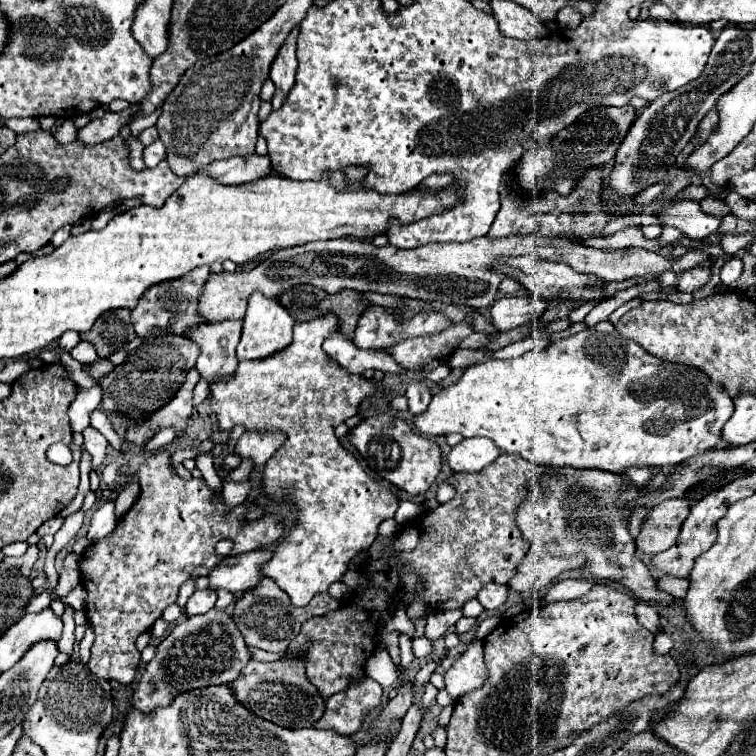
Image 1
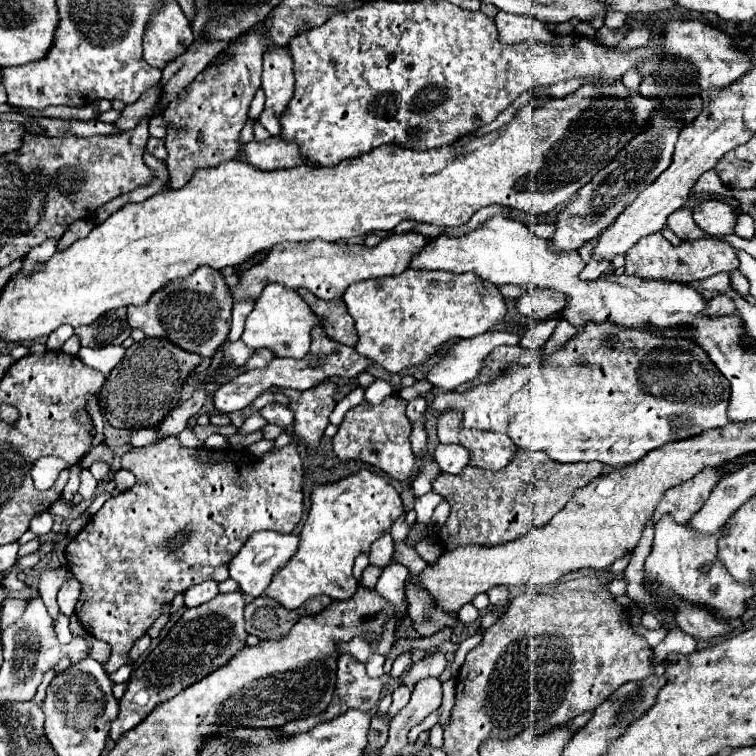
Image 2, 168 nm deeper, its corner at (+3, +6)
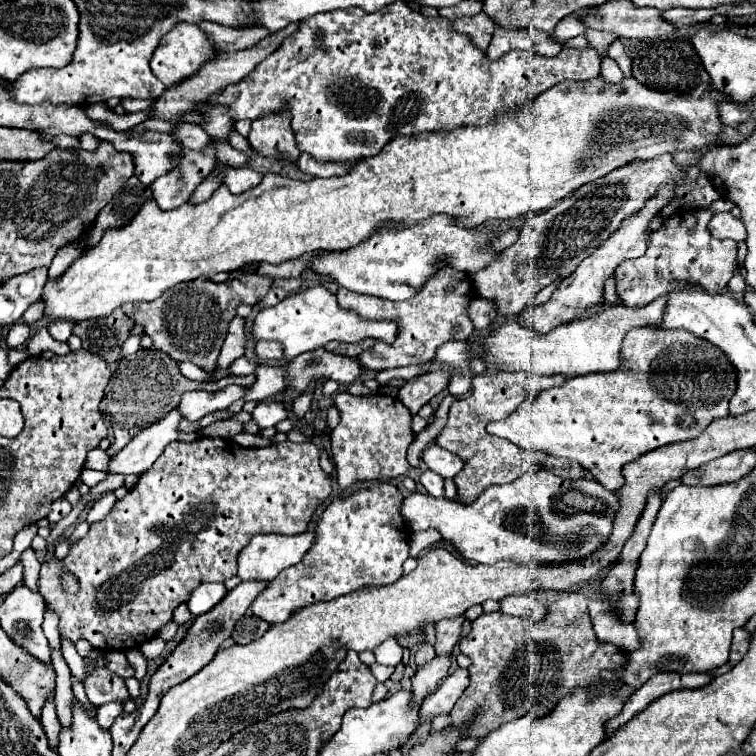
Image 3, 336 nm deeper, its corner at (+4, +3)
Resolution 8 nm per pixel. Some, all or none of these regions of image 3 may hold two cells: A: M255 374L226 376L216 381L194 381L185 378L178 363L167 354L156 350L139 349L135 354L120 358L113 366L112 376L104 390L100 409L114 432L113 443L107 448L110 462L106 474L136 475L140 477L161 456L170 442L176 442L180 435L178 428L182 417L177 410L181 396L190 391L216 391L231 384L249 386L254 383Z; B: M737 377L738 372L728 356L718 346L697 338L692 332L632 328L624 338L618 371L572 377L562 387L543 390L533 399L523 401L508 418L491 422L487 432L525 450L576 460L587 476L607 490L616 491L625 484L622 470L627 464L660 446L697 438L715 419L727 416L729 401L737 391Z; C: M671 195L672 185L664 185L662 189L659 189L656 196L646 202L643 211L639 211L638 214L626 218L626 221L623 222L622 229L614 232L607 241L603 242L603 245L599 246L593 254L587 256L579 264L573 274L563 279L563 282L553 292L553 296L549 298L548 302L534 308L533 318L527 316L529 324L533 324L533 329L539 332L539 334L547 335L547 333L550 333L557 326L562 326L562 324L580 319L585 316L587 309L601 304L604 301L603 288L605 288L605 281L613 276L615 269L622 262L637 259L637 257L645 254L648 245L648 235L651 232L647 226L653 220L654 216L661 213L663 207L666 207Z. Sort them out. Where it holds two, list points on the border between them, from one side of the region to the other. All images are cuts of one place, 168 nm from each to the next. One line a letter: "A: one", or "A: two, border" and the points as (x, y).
A: two, border (176, 409), (173, 408), (155, 423), (141, 429), (110, 459)
B: one
C: one

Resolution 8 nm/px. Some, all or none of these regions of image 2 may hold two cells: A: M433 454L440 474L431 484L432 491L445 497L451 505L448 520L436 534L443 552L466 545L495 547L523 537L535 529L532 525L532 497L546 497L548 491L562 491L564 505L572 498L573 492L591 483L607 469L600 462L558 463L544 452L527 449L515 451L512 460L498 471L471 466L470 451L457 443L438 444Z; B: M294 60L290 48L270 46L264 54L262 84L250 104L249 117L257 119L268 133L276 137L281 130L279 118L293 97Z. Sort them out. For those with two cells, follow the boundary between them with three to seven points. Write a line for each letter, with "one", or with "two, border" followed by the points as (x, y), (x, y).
A: two, border (470, 464), (454, 474), (440, 472)
B: two, border (260, 88), (264, 92), (265, 101), (257, 120)

